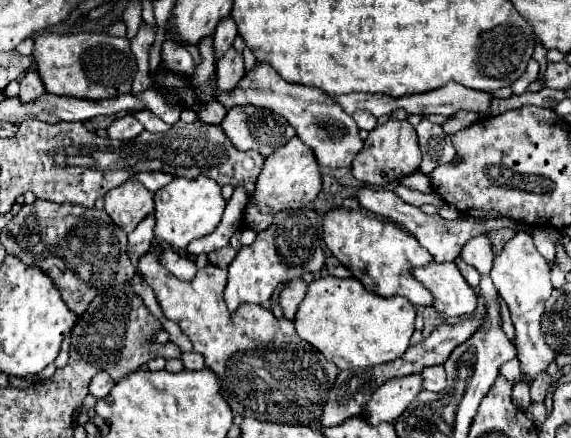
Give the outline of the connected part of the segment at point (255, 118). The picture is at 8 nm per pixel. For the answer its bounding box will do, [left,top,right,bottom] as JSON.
[220,105,296,157]

